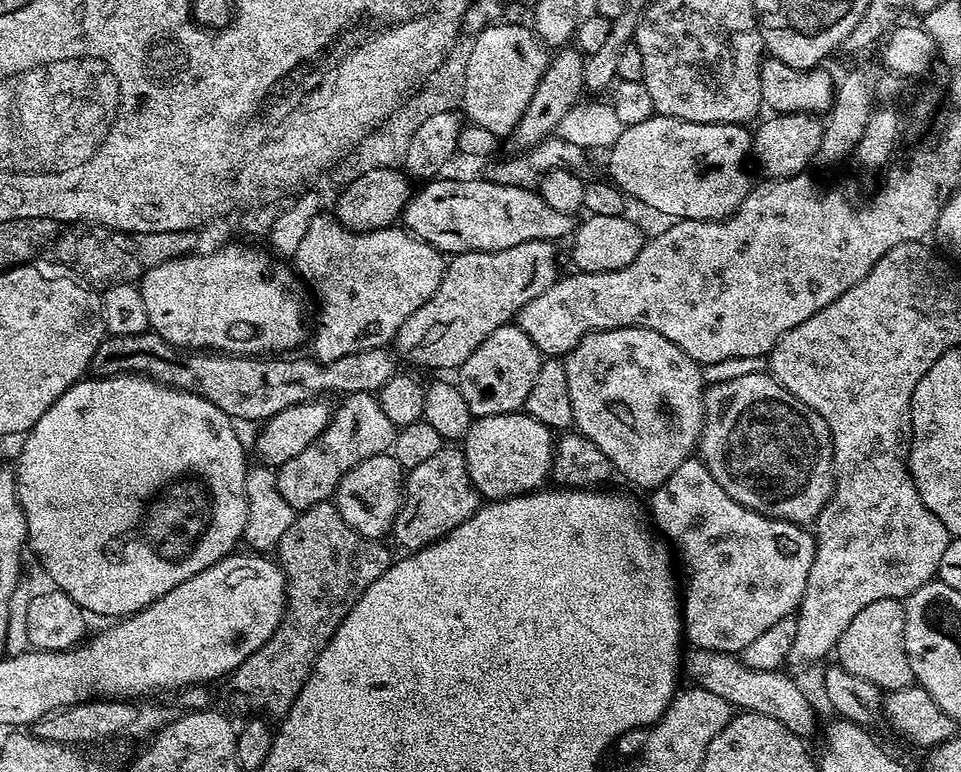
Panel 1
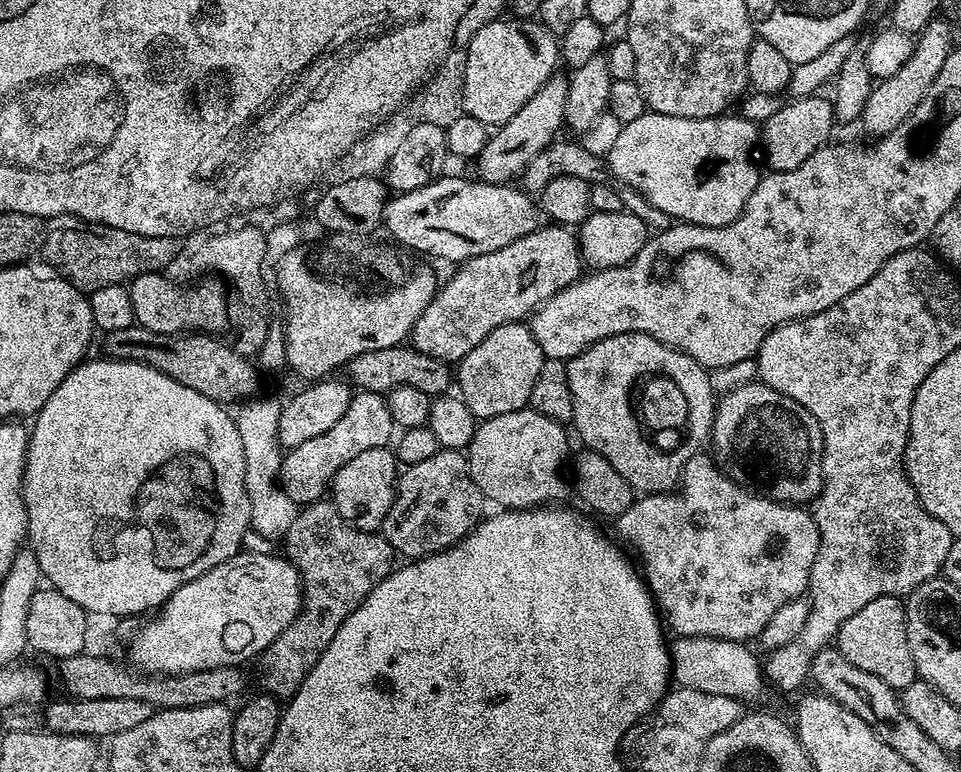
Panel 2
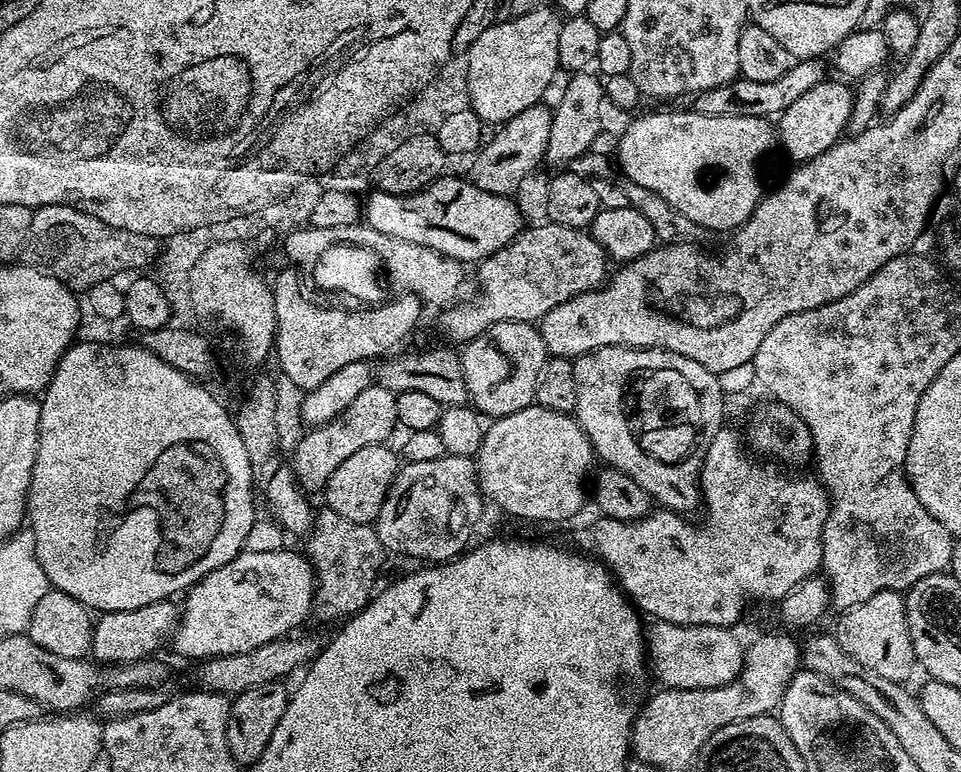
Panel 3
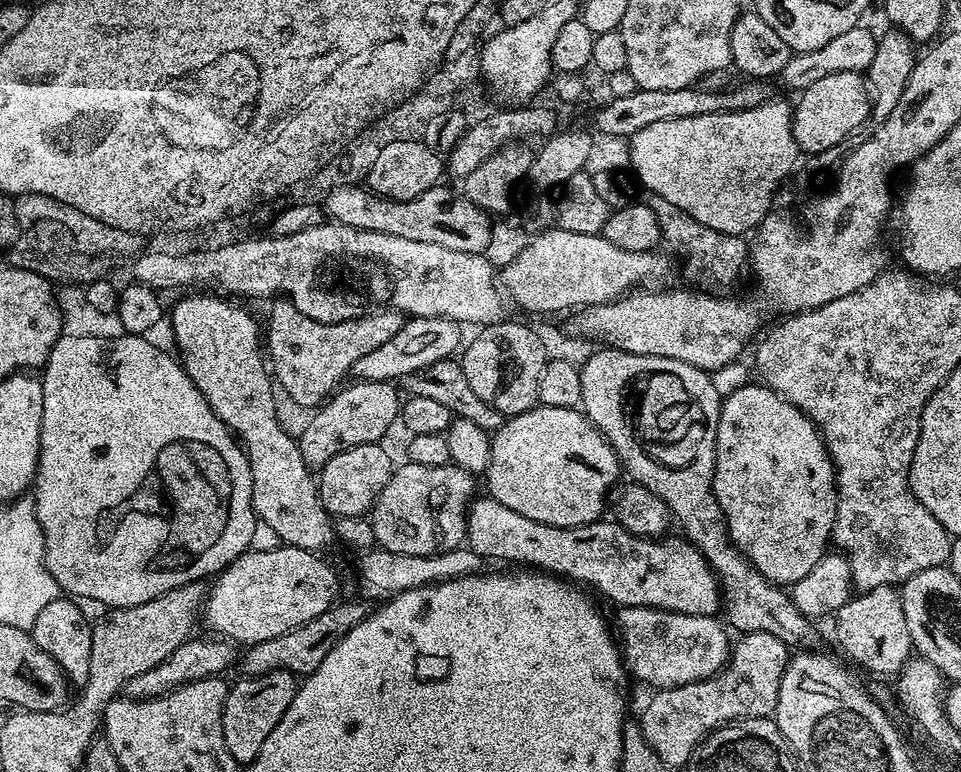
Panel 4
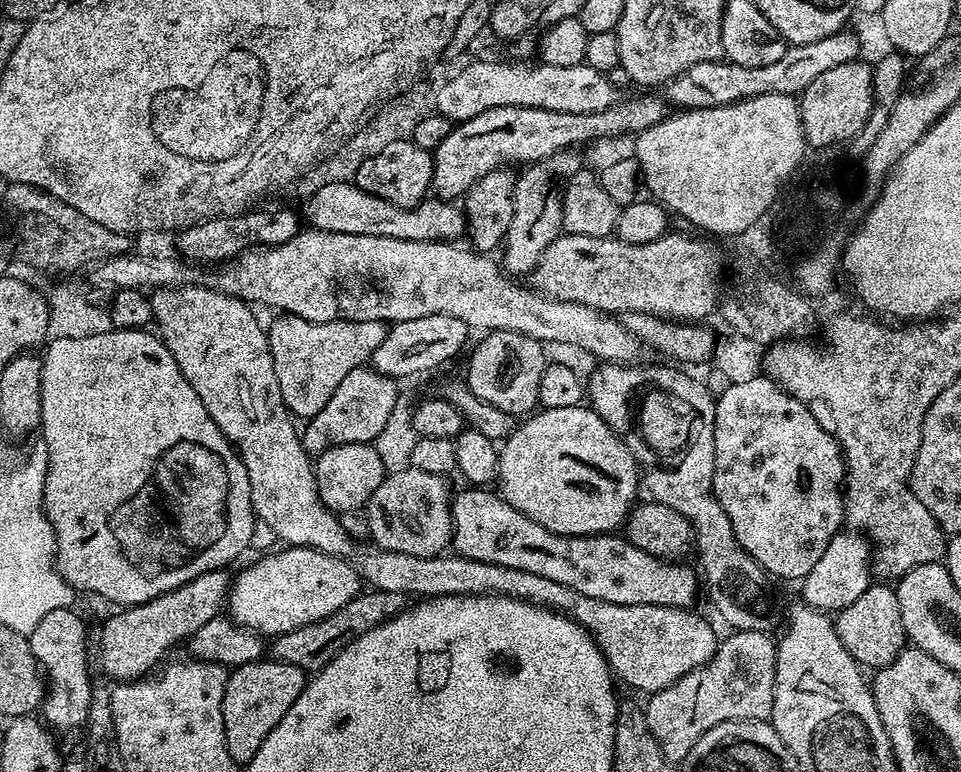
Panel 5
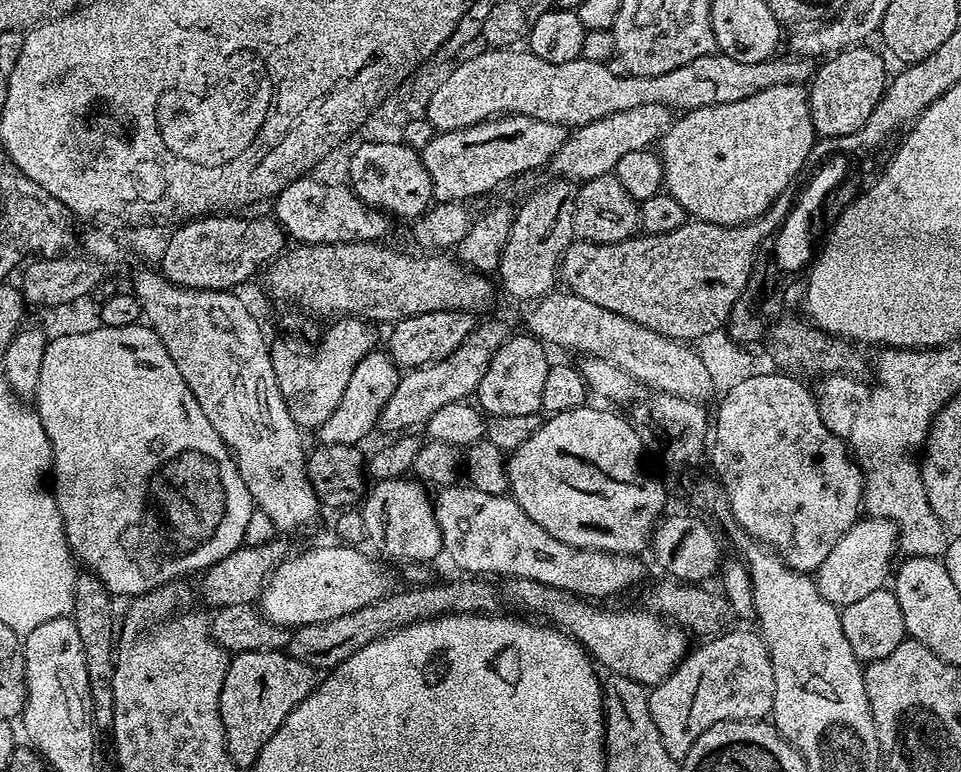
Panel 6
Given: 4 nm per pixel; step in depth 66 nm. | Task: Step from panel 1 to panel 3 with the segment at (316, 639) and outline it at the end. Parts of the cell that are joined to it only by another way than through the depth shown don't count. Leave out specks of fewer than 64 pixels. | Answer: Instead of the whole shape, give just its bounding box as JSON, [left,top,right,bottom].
[303,507,386,622]

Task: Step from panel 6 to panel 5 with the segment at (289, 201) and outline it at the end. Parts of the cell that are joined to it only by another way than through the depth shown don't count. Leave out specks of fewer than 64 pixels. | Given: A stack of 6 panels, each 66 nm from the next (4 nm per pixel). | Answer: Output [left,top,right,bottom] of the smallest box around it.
[303,180,466,242]

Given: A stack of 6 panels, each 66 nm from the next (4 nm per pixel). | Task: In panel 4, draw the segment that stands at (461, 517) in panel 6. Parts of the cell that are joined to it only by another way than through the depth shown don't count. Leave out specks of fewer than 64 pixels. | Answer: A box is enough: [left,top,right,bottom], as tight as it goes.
[467,494,721,616]

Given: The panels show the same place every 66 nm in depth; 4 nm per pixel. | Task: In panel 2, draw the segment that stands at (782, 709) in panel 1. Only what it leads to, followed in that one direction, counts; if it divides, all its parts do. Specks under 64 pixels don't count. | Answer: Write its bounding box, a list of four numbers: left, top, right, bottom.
[671,636,766,702]

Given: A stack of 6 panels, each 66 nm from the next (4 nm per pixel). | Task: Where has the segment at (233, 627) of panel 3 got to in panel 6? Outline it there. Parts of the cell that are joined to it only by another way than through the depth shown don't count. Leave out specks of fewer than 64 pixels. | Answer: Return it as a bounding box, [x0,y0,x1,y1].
[258,544,389,630]

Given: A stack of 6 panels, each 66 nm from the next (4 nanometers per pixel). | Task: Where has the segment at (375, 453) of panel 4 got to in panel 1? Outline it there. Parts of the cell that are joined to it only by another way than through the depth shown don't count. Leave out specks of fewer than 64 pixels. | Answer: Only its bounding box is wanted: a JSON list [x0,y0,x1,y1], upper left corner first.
[334,454,406,541]

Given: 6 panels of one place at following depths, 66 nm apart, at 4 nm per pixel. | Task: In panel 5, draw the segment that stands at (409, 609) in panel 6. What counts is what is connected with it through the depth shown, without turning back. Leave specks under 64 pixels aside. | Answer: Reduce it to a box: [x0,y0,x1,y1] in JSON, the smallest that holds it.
[270,590,406,674]

